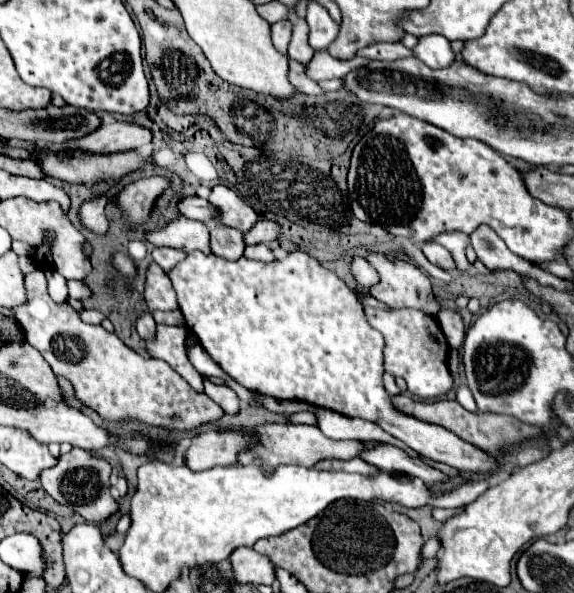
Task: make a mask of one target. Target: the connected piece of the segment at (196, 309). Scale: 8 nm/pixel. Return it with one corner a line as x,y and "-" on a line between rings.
193,251
169,273
169,279
173,281
179,309
185,317
189,333
197,337
209,357
235,383
275,399
305,401
347,417
373,421
423,457
447,463
459,471
487,473
499,469
495,457
471,443
465,443
449,429
403,415
391,405
391,395
383,389
381,381
383,335
367,323
355,293
333,271
321,267
321,263
311,255
295,251
281,261
261,263
249,261
247,257
241,257
239,261
227,261
217,255

